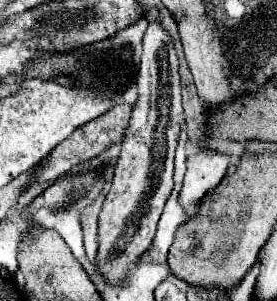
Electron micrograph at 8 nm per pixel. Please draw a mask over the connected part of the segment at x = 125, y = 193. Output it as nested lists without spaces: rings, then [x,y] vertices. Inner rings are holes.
[[[151,22],[143,38],[137,100],[123,136],[113,186],[99,214],[99,250],[95,264],[111,284],[119,284],[119,280],[123,280],[127,268],[139,262],[141,254],[155,238],[165,200],[173,190],[173,154],[183,122],[185,114],[181,106],[177,54],[169,34],[157,22]]]

